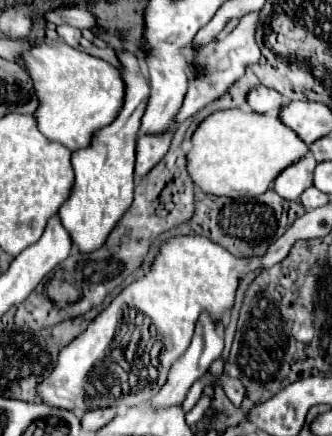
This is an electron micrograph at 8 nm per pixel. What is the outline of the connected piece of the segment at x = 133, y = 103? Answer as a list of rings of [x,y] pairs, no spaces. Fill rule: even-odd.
[[[113,47],[113,49],[115,49],[115,57],[121,63],[119,71],[125,83],[125,97],[121,111],[113,123],[95,131],[87,147],[71,153],[75,183],[69,193],[71,197],[67,197],[67,201],[59,209],[61,223],[71,233],[73,245],[85,253],[95,251],[99,245],[103,245],[115,223],[121,219],[121,215],[127,211],[127,207],[133,201],[135,145],[137,145],[137,133],[141,129],[141,117],[149,101],[149,79],[143,71],[139,57],[125,47]]]

